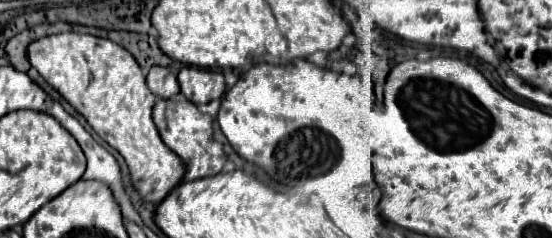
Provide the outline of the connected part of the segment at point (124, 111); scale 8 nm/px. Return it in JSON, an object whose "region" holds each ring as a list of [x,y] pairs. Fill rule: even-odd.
{"region":[[[60,33],[60,35],[34,41],[28,47],[28,59],[38,69],[38,73],[90,123],[90,127],[100,135],[100,139],[106,141],[110,147],[114,147],[126,159],[130,175],[132,175],[132,183],[146,201],[156,203],[156,205],[162,203],[168,197],[168,193],[184,181],[186,165],[162,141],[152,119],[156,97],[146,87],[140,65],[134,61],[134,57],[126,49],[122,49],[120,45],[114,45],[114,41],[110,39],[102,39],[102,37],[86,35],[86,33]]]}

